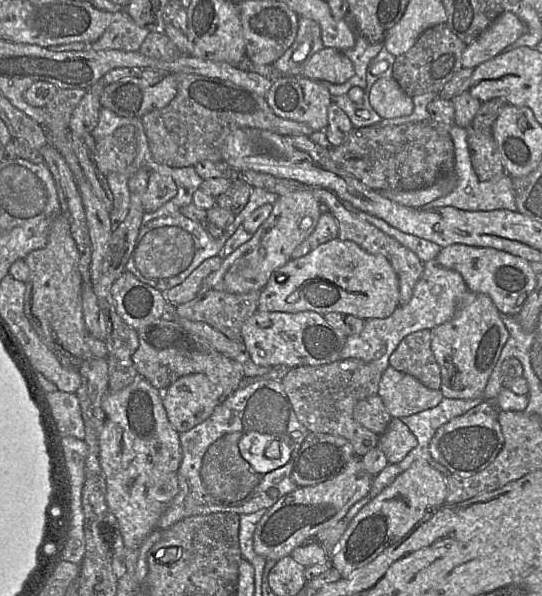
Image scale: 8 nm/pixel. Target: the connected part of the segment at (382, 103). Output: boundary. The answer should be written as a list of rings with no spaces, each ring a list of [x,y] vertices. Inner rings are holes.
[[[393,77],[378,79],[370,90],[369,101],[382,119],[408,116],[414,109],[412,97],[405,94]]]

